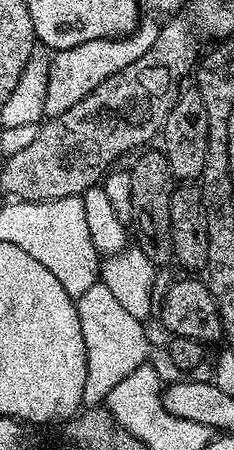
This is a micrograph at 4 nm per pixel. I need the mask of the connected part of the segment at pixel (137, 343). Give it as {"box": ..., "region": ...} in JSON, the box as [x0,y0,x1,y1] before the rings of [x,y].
{"box":[76,280,150,408],"region":[[[99,280],[76,300],[80,316],[80,334],[84,336],[86,353],[86,375],[84,376],[84,396],[82,406],[98,408],[105,403],[106,397],[136,368],[147,365],[150,354],[150,338],[146,335],[144,322],[132,316],[112,296],[111,289]]]}

